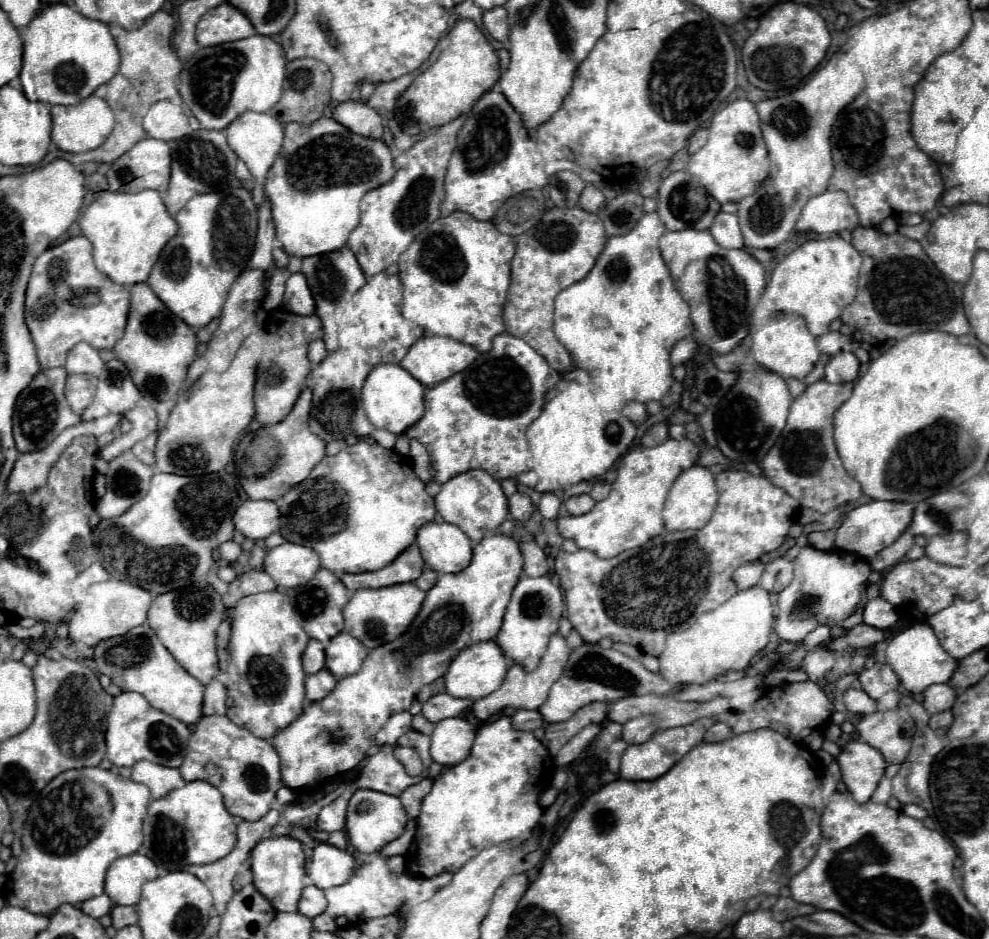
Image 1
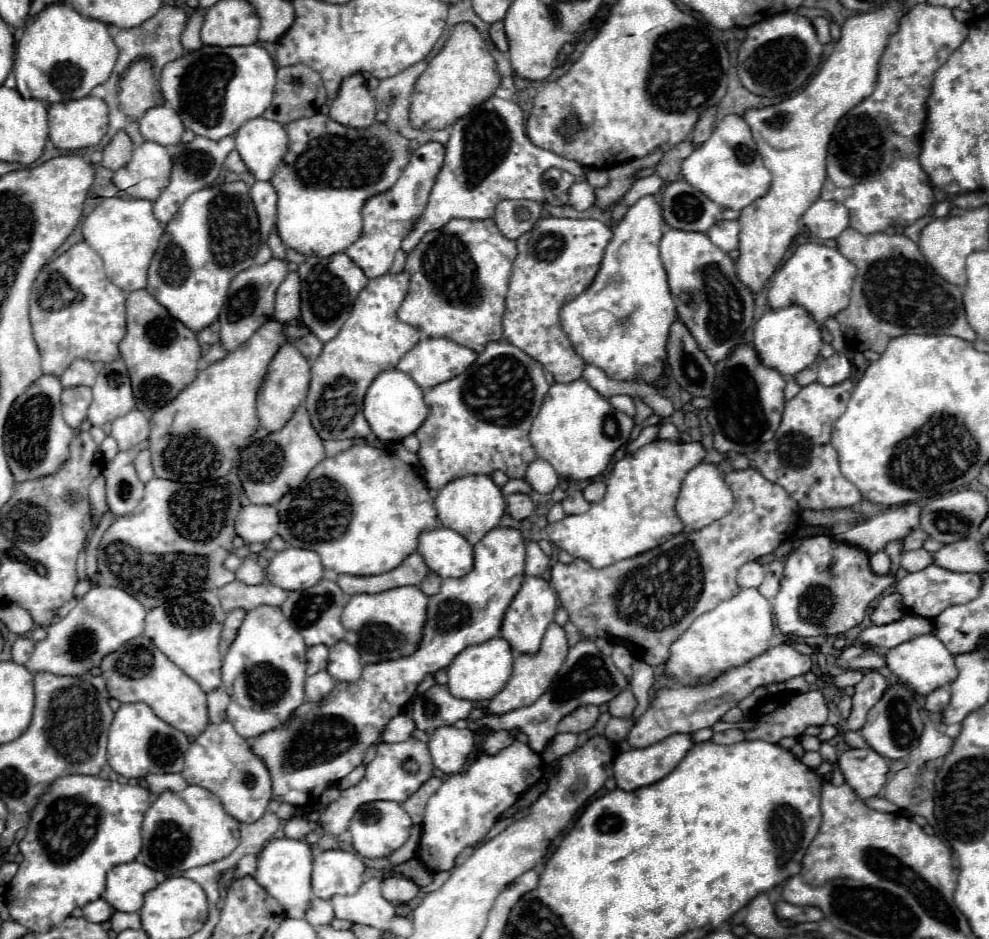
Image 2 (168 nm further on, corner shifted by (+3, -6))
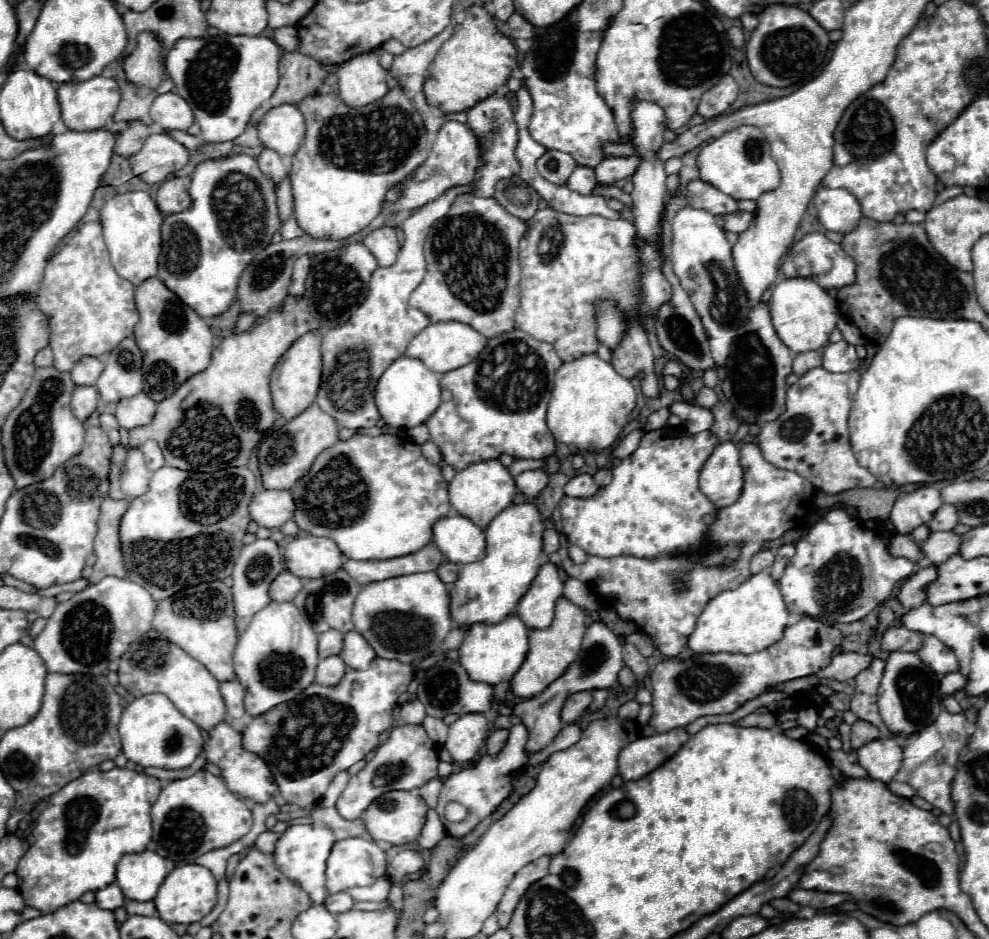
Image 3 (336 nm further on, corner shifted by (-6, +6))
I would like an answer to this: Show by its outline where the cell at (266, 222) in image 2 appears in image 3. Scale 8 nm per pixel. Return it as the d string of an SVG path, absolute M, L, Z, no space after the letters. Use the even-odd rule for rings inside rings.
M264 147L260 157L258 157L258 165L260 165L262 173L266 173L276 183L280 183L286 177L286 173L288 173L286 161L278 153L274 153L274 149L266 149Z

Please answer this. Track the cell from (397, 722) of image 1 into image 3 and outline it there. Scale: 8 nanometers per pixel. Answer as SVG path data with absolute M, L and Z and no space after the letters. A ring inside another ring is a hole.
M410 699L402 705L400 709L400 717L404 723L422 723L424 717L426 717L426 711L424 711L424 705L418 701L418 699Z

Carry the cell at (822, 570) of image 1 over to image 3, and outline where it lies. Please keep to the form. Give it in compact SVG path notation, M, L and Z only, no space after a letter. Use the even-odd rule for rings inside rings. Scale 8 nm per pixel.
M830 509L796 543L796 555L788 561L786 571L782 579L778 581L788 611L818 617L828 623L852 623L866 617L870 611L874 611L878 605L891 597L896 583L908 579L914 573L912 561L890 555L888 551L890 539L892 539L892 533L882 521L862 521L862 519L850 517L844 509Z

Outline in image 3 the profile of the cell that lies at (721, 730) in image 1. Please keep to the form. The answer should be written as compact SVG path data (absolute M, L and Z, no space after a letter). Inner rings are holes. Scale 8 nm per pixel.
M752 713L744 719L740 719L736 725L740 727L764 727L764 729L772 729L776 727L776 715L774 713Z

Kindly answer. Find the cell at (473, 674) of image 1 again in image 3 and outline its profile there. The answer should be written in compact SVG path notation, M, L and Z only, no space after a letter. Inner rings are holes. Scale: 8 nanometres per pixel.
M510 615L494 625L486 623L470 625L460 645L460 663L468 671L468 677L472 681L496 685L500 681L510 681L514 677L514 673L526 659L526 653L528 653L528 629L526 625L522 625L522 619L518 615Z

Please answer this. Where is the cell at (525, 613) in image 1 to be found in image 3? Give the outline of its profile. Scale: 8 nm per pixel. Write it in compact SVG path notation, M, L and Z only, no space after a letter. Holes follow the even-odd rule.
M544 563L530 589L518 603L516 615L528 629L544 629L554 619L554 605L562 597L564 583L554 563Z

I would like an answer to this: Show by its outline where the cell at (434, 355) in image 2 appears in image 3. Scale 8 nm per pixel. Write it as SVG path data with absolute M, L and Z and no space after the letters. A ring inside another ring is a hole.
M430 321L430 325L410 341L406 355L420 359L428 369L436 373L446 373L474 361L478 353L482 353L482 349L486 347L486 343L488 339L482 337L482 333L478 333L470 325L458 321L440 321L440 323Z

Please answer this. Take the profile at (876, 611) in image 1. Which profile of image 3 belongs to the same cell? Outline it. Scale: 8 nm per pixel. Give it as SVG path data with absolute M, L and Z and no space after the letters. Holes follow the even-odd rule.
M930 565L930 567L924 567L920 569L918 573L914 573L900 589L900 595L898 595L898 601L904 605L904 609L916 609L918 605L922 605L926 601L924 597L924 587L930 585L930 581L934 581L934 577L938 575L938 569L936 565Z

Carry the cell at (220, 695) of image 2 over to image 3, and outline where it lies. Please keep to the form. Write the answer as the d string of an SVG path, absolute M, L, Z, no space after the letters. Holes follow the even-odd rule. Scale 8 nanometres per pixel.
M238 679L226 681L226 683L220 685L220 691L222 691L222 697L226 701L228 715L230 717L242 717L246 713L246 709L244 709L244 693L246 693L246 689L242 689L240 681Z

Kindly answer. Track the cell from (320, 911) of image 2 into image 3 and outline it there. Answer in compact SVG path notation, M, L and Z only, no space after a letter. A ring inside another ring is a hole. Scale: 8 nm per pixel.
M336 893L336 895L328 895L324 905L326 905L326 909L330 913L334 913L336 923L338 923L338 915L346 913L346 911L350 911L354 907L354 899L348 893Z

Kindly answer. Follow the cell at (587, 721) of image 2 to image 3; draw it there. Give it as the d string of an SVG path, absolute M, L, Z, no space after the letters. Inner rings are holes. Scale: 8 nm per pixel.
M590 691L572 693L562 707L562 723L574 723L590 703L592 703L592 693Z

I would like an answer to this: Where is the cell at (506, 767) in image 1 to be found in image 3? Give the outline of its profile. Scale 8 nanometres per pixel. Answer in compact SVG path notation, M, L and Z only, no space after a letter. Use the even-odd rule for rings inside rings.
M520 723L520 725L512 725L510 731L508 731L508 741L506 745L502 747L502 751L498 755L484 755L476 765L474 769L462 769L460 773L454 773L450 775L444 785L442 785L442 791L440 791L440 801L438 801L438 807L436 807L436 813L440 815L440 819L444 821L446 825L446 831L450 835L456 835L456 837L462 837L466 833L470 833L482 819L486 819L510 793L512 793L512 781L510 781L510 773L512 771L518 771L526 761L528 761L528 755L524 751L524 745L528 741L528 729ZM450 801L456 801L456 803L462 803L466 809L468 809L468 815L464 821L460 823L450 823L444 819L444 807L450 803Z

